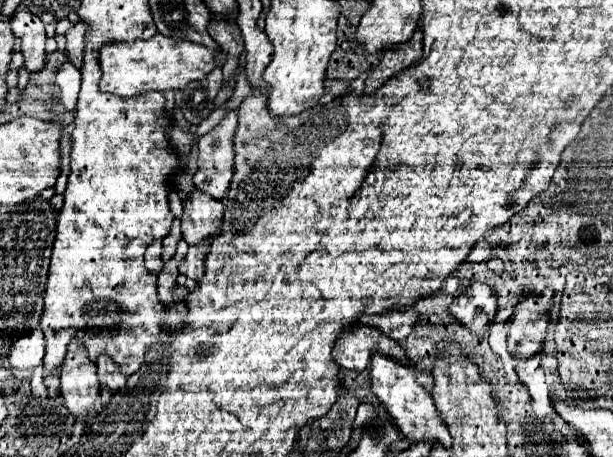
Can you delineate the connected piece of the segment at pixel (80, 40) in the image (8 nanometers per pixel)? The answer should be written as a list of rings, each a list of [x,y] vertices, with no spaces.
[[[77,22],[73,24],[65,38],[67,38],[67,56],[70,62],[79,70],[83,66],[83,46],[85,46],[85,30],[87,30],[87,24],[85,22]]]

